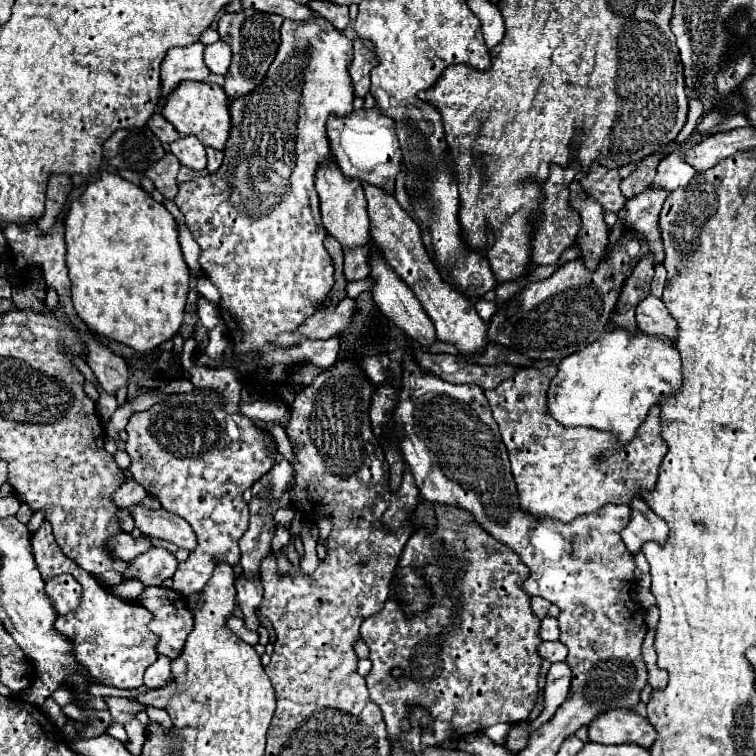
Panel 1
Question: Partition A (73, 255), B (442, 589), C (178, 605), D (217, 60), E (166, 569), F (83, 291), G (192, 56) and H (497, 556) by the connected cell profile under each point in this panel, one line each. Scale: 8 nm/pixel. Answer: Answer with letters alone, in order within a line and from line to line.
A F
B H
C
D
E
G

